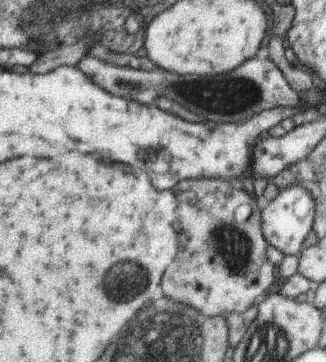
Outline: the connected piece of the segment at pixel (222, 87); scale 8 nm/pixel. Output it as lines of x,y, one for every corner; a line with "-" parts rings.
87,54
77,65
84,74
117,97
131,97
133,101
151,105
161,97
176,101
190,112
213,124
239,124
259,112
276,107
300,106
298,92
289,87
281,70
263,54
244,61
233,71
218,76
180,76
163,68
134,69
108,63

